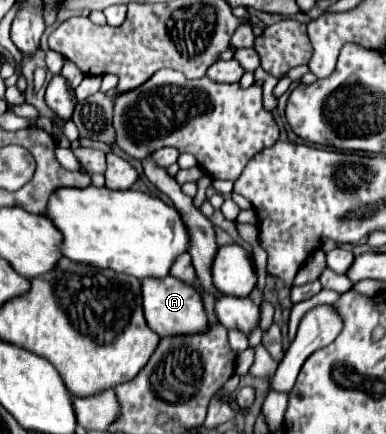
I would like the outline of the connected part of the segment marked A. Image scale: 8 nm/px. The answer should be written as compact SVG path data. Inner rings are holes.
M174 276L142 280L142 308L146 324L156 334L160 334L160 338L174 334L196 334L208 328L208 318L200 292L186 282L178 282L178 278Z

